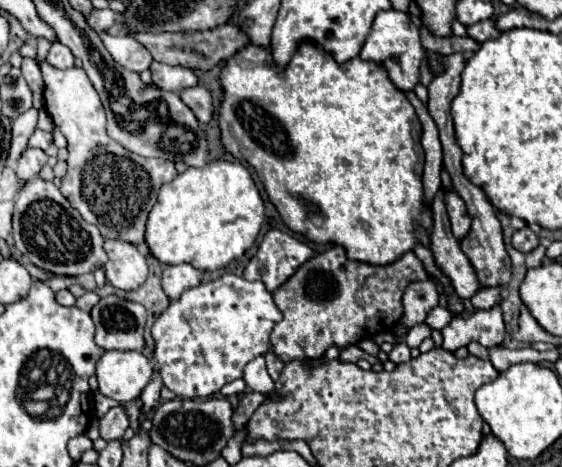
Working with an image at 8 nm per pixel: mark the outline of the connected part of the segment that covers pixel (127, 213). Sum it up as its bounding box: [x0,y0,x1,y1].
[42,64,176,244]

